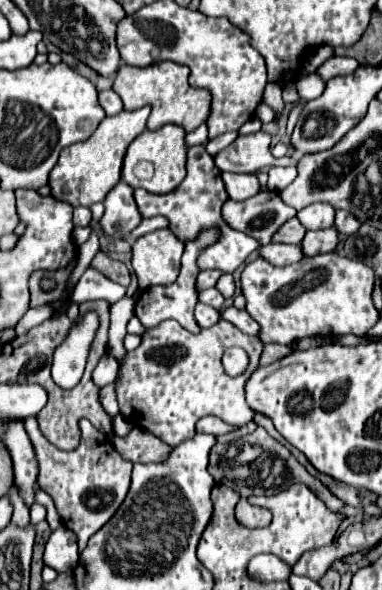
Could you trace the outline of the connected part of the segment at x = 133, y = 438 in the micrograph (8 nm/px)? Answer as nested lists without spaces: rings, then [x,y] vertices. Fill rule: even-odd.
[[[134,427],[126,437],[114,435],[112,443],[116,451],[132,463],[156,463],[166,459],[166,455],[170,453],[170,447],[166,447],[166,443],[162,443],[152,433],[142,431],[140,427]]]

